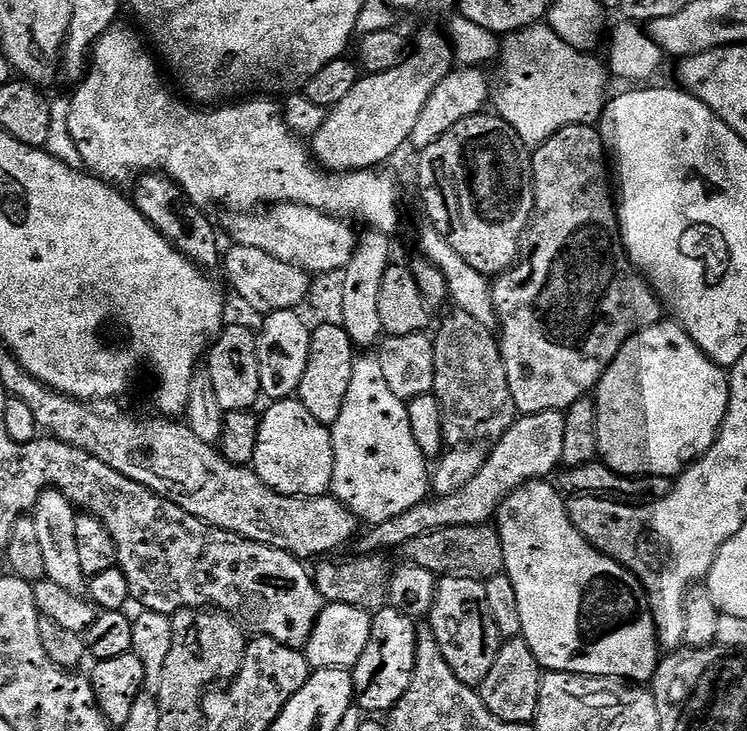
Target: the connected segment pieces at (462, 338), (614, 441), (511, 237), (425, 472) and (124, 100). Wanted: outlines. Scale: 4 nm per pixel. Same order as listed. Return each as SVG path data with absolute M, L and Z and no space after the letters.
M452 310L452 313L441 322L440 329L434 332L432 345L434 346L432 392L440 403L440 421L445 445L501 440L508 427L516 423L518 413L514 406L514 398L510 394L510 382L506 378L506 366L500 353L500 341L494 335L493 329L482 326L482 322L470 318L470 314Z
M661 322L630 337L594 389L598 446L603 463L629 478L679 477L689 464L695 464L707 454L720 432L728 412L728 377L729 373L713 362L675 322Z
M481 114L470 118L462 118L462 122L458 122L458 126L450 126L450 130L446 130L446 134L442 134L442 138L430 142L430 146L422 149L419 156L420 188L424 191L424 208L428 211L429 218L433 220L429 221L434 225L436 231L443 234L450 242L450 246L454 250L458 250L458 254L462 254L462 258L466 258L466 262L470 262L470 266L474 266L474 270L478 270L483 276L495 278L501 272L507 272L519 257L524 233L528 231L528 226L532 222L532 211L536 209L534 182L532 181L532 152L529 145L524 144L522 138L518 138L515 130L500 116Z
M360 354L357 355L354 364L354 371L350 378L350 387L346 392L346 401L342 404L342 412L338 416L338 421L331 425L330 431L332 433L332 445L334 446L334 478L331 479L331 495L336 497L336 500L343 502L347 508L356 515L357 519L360 519L363 523L366 521L367 525L375 526L382 522L389 521L390 518L399 516L399 514L405 513L406 510L412 509L418 505L430 492L430 464L426 455L424 455L421 447L418 446L418 442L415 441L413 431L410 428L410 418L408 412L408 405L405 401L402 401L394 392L390 386L386 383L386 378L383 375L382 364L379 357L374 354Z
M114 26L108 31L93 47L90 53L90 63L88 71L84 73L83 80L75 85L73 96L68 100L68 125L70 126L70 138L74 138L74 146L78 146L78 154L82 154L82 162L84 168L96 179L105 182L115 182L117 185L124 186L124 183L131 181L133 178L141 174L160 174L170 177L176 181L188 199L194 204L208 206L211 200L224 200L224 204L236 214L251 213L259 204L263 206L271 206L273 204L305 204L319 212L326 212L328 215L340 218L352 218L348 216L365 216L369 220L371 227L378 232L395 233L394 230L400 224L400 188L396 185L396 180L390 173L384 172L388 170L365 170L363 172L346 172L340 175L329 174L327 171L321 170L314 163L314 157L310 151L309 145L305 143L301 137L294 135L288 129L288 123L285 122L282 115L282 108L279 103L275 104L272 98L244 98L239 102L228 102L223 106L212 106L207 110L196 110L200 112L188 112L189 105L185 103L179 95L171 96L168 88L164 85L164 80L160 77L160 72L156 69L157 61L154 59L153 53L144 49L145 41L135 36L128 28L120 28Z

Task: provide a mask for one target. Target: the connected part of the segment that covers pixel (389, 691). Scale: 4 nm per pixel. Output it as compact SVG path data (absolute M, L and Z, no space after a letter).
M385 606L373 615L370 642L366 642L362 658L358 658L355 668L351 669L354 704L361 713L391 713L402 694L406 694L410 678L414 674L417 627L417 621L413 617L402 614L391 606Z

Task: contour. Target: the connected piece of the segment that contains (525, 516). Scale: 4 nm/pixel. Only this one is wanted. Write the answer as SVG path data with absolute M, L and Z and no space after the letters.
M543 479L529 480L501 502L494 517L494 527L502 538L504 572L514 582L514 594L518 594L524 641L534 650L541 669L549 672L619 678L624 682L651 681L662 659L662 649L656 643L654 618L640 579L617 560L601 554L573 526L565 497L552 488Z

